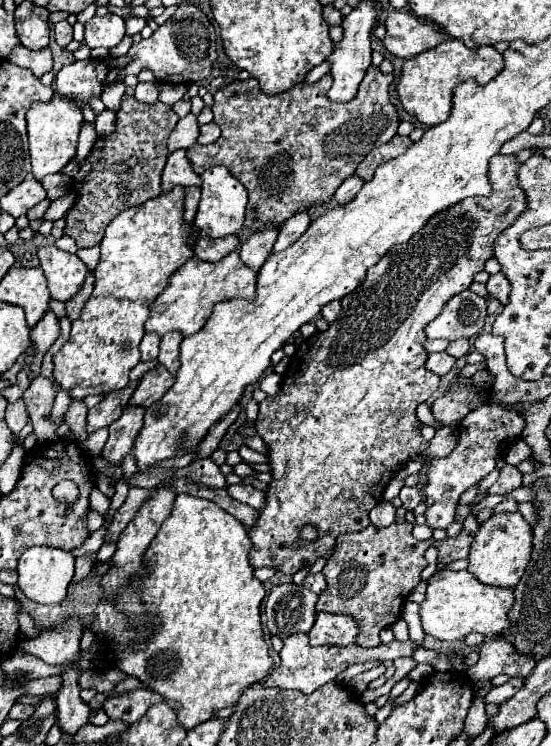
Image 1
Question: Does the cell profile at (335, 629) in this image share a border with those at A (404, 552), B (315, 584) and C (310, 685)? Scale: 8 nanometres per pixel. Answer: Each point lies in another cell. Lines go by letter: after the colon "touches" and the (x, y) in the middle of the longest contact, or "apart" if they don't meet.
A: touches (345, 615)
B: apart
C: touches (325, 644)

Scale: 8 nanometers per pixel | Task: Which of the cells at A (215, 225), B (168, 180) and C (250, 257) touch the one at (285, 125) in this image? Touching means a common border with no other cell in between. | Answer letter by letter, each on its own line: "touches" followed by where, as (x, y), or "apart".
A: touches (238, 180)
B: touches (190, 164)
C: touches (266, 224)

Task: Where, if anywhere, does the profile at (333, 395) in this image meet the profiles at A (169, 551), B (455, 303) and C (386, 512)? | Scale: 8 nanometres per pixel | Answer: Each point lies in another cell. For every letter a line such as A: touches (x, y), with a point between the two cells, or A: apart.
A: touches (249, 550)
B: touches (441, 310)
C: touches (372, 509)

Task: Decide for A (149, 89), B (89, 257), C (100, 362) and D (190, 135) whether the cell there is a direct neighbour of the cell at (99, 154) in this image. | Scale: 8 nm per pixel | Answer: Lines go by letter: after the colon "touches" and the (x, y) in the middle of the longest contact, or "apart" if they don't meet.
A: touches (144, 101)
B: touches (89, 247)
C: touches (122, 211)
D: touches (169, 136)

